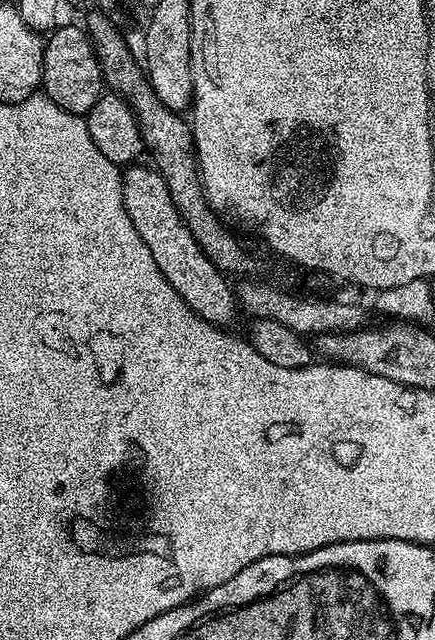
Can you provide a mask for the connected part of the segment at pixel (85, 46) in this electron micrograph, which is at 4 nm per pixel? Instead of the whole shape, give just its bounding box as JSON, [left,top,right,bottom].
[40,23,106,118]

